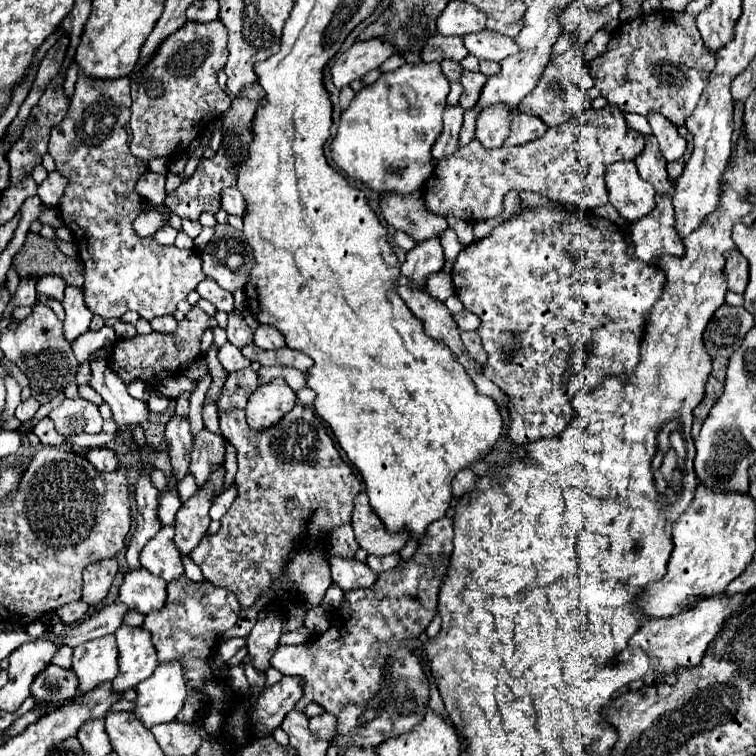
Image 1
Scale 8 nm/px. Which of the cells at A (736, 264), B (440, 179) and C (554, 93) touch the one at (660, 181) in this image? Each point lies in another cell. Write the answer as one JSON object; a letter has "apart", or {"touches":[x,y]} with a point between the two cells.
{"A":"apart","B":{"touches":[643,149]},"C":"apart"}

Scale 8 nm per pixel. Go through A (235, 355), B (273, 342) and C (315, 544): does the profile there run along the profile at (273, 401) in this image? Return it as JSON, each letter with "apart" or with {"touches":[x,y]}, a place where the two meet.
{"A":"apart","B":"apart","C":{"touches":[270,425]}}

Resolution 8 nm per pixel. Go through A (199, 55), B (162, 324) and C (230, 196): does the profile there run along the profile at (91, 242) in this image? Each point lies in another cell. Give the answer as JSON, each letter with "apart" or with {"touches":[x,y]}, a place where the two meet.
{"A":{"touches":[131,130]},"B":{"touches":[161,315]},"C":"apart"}

